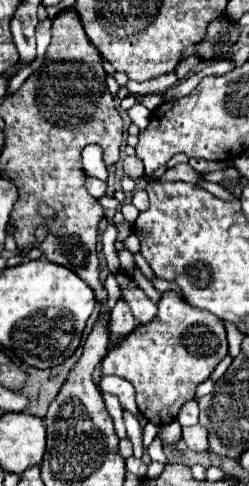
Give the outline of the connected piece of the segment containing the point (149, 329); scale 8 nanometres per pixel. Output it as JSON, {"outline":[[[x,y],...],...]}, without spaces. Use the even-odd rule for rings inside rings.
{"outline":[[[172,290],[164,292],[156,306],[158,306],[158,314],[154,316],[154,320],[148,324],[140,324],[138,328],[132,330],[130,336],[124,336],[124,340],[118,340],[116,344],[112,344],[100,368],[104,376],[116,374],[132,382],[132,386],[136,388],[136,404],[142,416],[156,426],[164,426],[178,416],[180,408],[188,400],[194,398],[194,388],[200,382],[210,378],[212,370],[228,354],[228,342],[226,342],[224,322],[206,310],[198,310],[190,306],[178,292],[172,292]]]}

